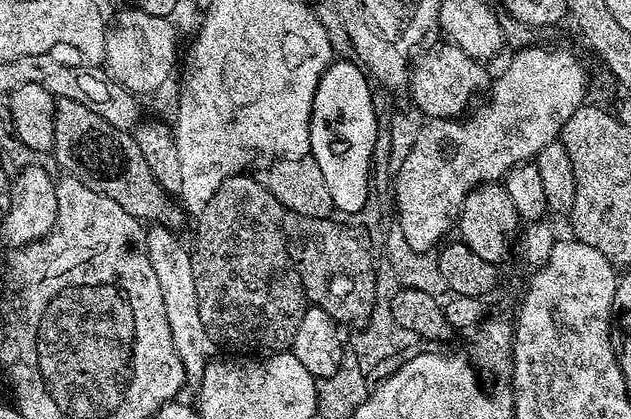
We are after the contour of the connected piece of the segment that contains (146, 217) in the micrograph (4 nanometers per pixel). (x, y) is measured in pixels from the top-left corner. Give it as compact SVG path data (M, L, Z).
M58 99L55 102L52 158L63 167L61 170L65 174L90 184L96 193L112 197L124 213L132 213L132 217L147 224L178 229L188 219L181 202L164 191L154 179L135 136L129 130L121 131L108 125L108 121L104 121L100 113L92 113L88 105L80 105L74 99Z

